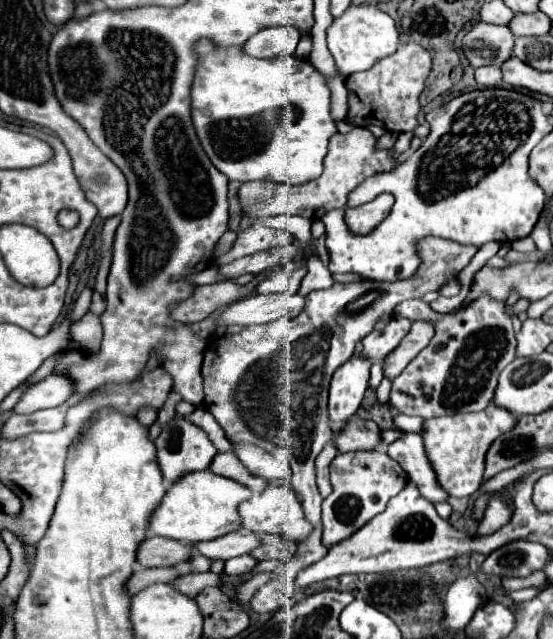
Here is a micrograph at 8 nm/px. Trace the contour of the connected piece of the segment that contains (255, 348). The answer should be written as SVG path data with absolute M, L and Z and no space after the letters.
M423 237L417 241L417 255L421 257L421 265L413 277L407 281L353 281L353 283L335 283L329 289L311 291L305 297L305 307L295 319L283 319L283 321L271 321L265 325L251 325L243 331L219 337L209 341L203 357L201 375L205 381L205 409L217 419L217 423L223 427L227 439L231 443L253 443L261 445L269 455L273 455L277 461L287 461L293 471L293 489L301 499L301 507L305 507L305 517L309 517L309 523L313 525L313 533L305 537L305 541L297 543L297 553L291 561L285 563L289 583L293 585L295 575L305 569L307 565L319 561L325 557L327 547L321 545L321 495L315 485L315 467L313 461L319 455L319 451L325 447L325 443L331 441L333 431L329 427L329 415L327 415L327 391L333 371L343 365L353 353L359 341L373 331L377 317L383 317L385 313L393 313L393 309L413 297L423 297L429 291L437 291L453 273L459 273L475 255L477 247L463 247L455 241L445 241L441 237Z

